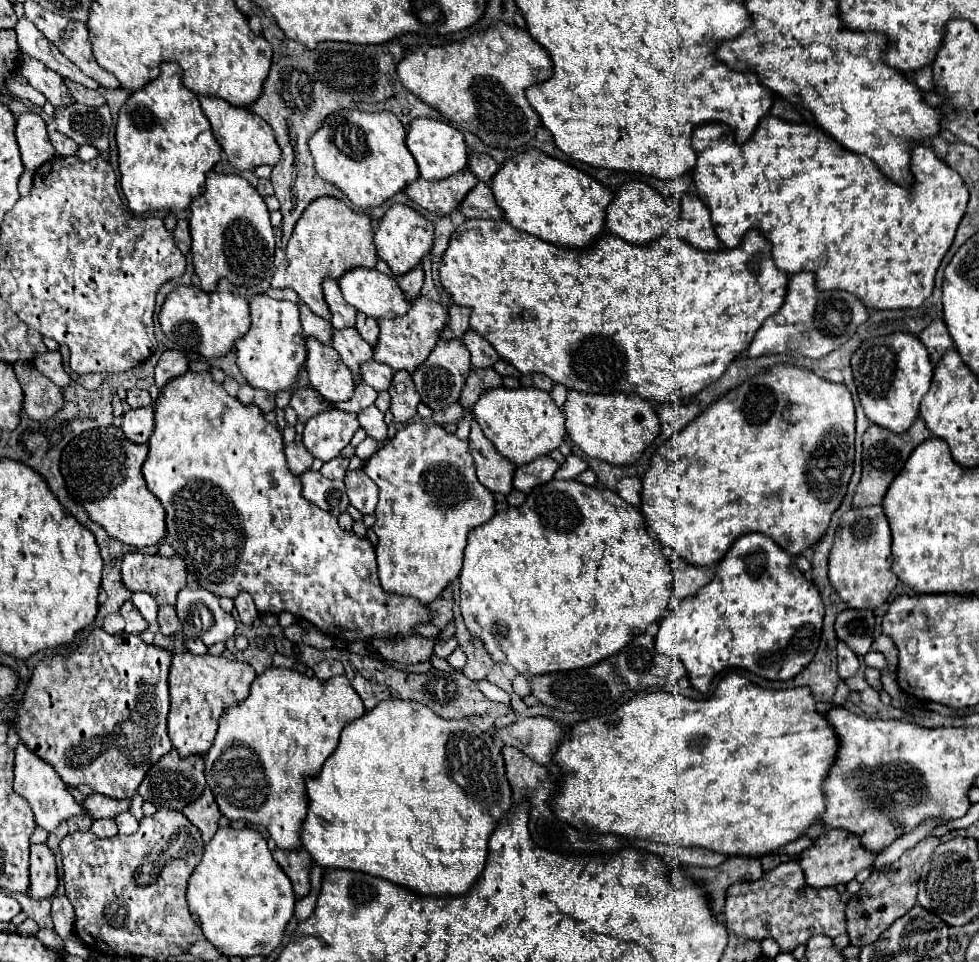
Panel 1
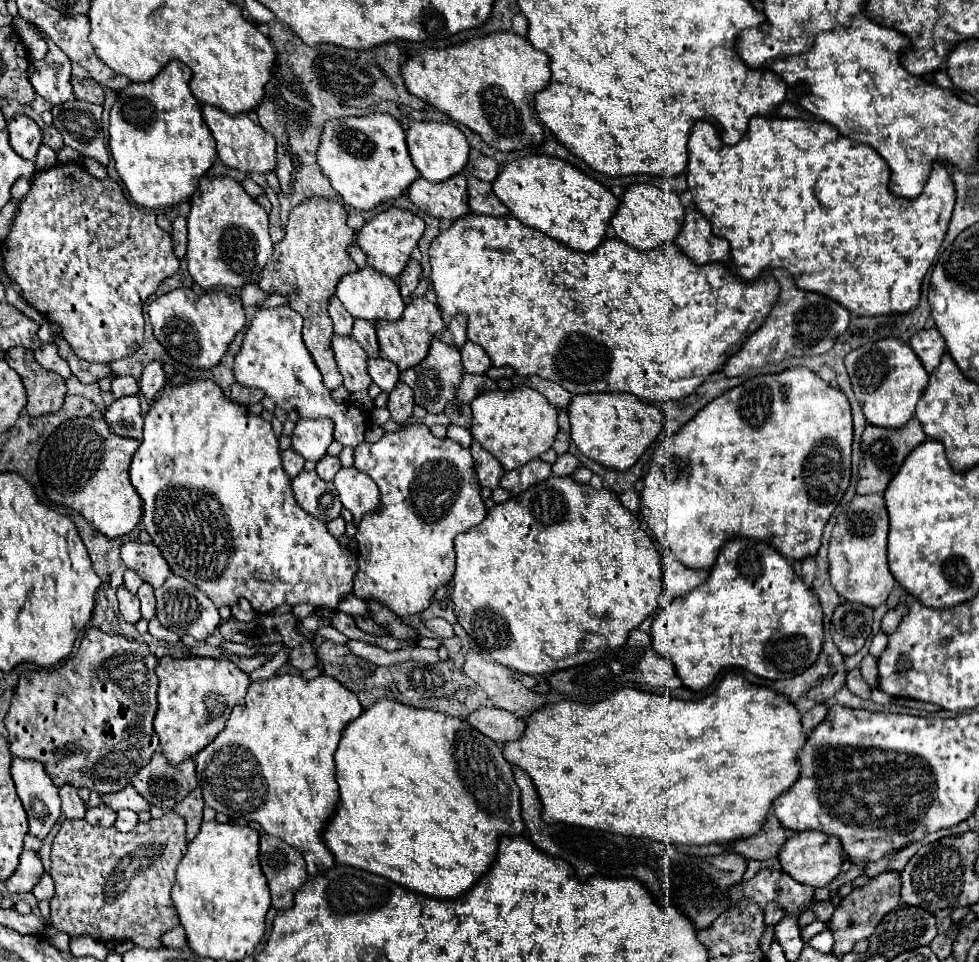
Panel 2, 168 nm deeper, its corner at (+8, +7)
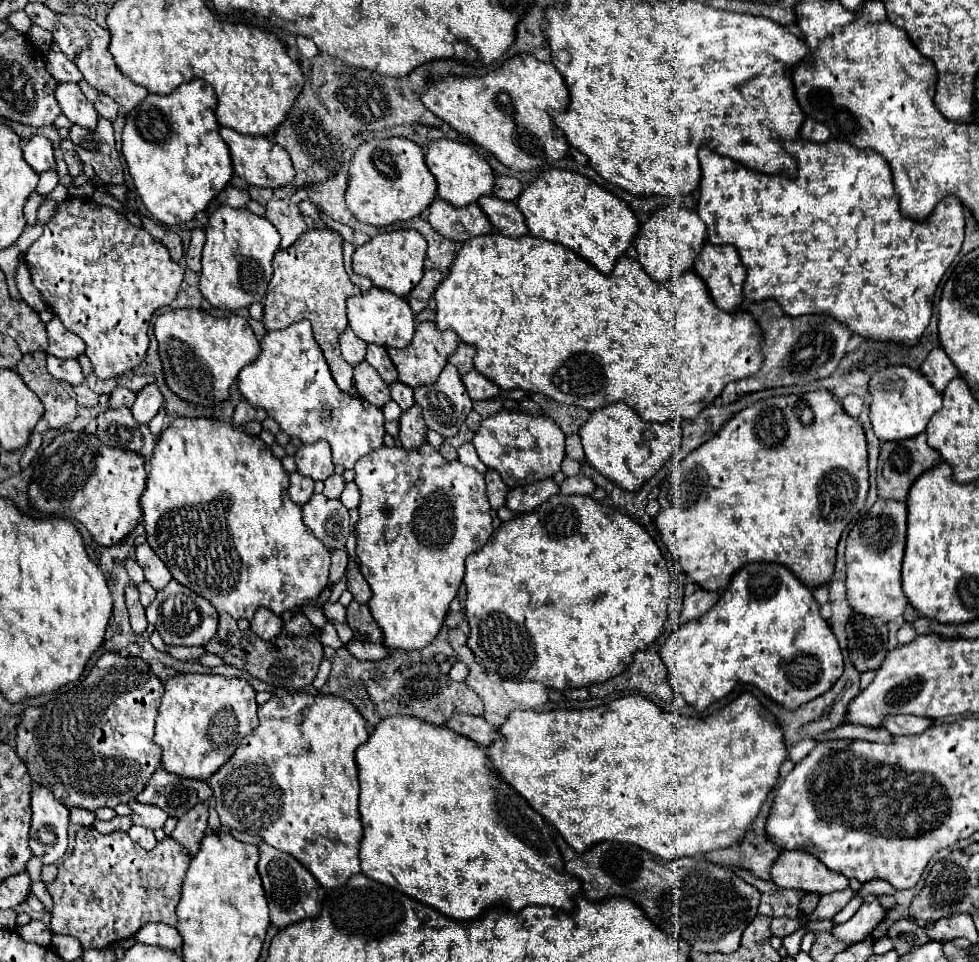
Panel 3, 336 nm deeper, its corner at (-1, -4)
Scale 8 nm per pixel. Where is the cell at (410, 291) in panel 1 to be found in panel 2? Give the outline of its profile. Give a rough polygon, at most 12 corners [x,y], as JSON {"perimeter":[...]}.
{"perimeter":[[409,260],[397,278],[403,298],[411,298],[421,276],[419,262]]}

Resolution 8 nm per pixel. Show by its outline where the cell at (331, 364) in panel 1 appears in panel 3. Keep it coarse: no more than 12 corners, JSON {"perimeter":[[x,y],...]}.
{"perimeter":[[306,231],[272,261],[264,327],[312,323],[336,385],[346,299],[342,237]]}

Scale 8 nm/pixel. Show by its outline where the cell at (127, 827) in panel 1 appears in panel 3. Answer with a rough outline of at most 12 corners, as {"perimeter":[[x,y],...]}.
{"perimeter":[[132,825],[128,835],[142,849],[156,847],[152,829]]}

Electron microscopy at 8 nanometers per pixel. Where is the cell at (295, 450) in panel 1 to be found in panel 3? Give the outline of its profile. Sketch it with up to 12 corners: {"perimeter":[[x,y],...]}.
{"perimeter":[[292,473],[288,493],[304,505],[314,495],[314,481]]}

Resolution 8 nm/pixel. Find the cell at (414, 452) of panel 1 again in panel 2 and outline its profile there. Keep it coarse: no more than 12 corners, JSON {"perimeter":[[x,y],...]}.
{"perimeter":[[425,424],[355,448],[355,596],[419,614],[487,514],[471,452]]}

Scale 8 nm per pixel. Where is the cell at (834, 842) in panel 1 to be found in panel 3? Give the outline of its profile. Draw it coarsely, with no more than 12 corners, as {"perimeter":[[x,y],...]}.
{"perimeter":[[780,851],[770,879],[818,895],[848,887],[806,851]]}

